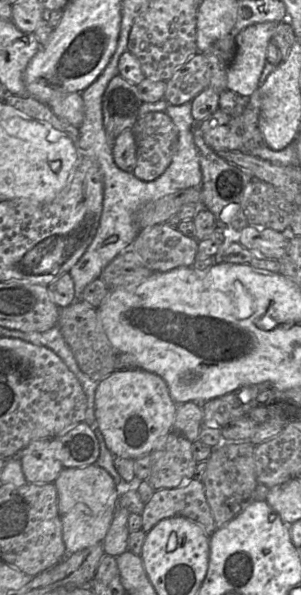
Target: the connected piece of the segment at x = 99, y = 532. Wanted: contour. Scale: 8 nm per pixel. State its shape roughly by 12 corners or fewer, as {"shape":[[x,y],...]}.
{"shape":[[64,467],[54,485],[66,553],[103,542],[118,505],[111,475]]}

